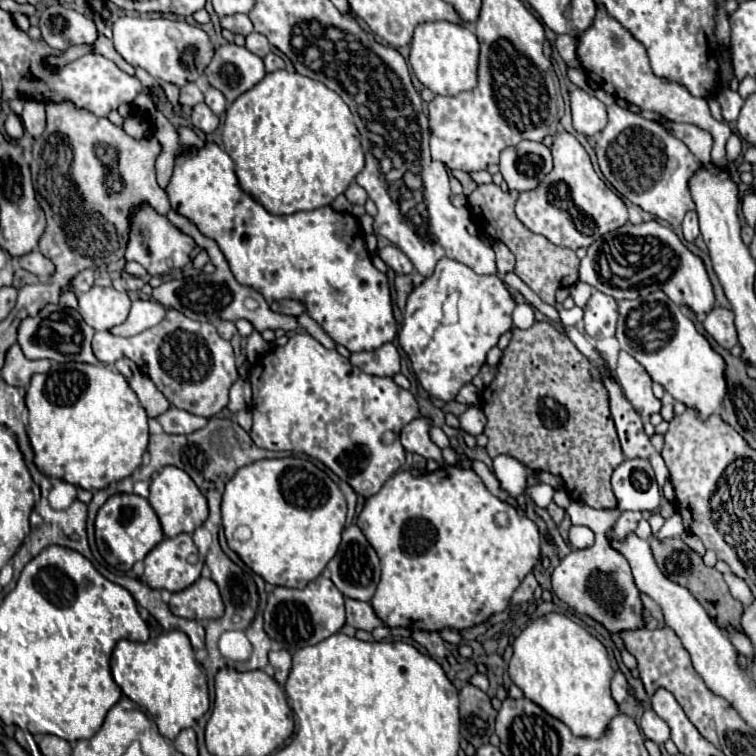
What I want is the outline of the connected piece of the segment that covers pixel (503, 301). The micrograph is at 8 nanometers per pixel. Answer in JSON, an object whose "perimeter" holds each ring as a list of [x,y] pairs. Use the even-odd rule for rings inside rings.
{"perimeter":[[[442,258],[434,274],[408,296],[402,328],[398,332],[398,342],[408,354],[422,388],[444,402],[454,400],[458,390],[480,372],[488,350],[512,328],[514,306],[500,276],[480,276],[452,258]]]}

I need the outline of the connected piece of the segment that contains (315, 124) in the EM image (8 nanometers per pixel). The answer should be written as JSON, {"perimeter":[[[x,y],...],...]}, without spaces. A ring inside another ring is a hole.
{"perimeter":[[[278,70],[266,74],[226,110],[224,150],[236,164],[242,190],[270,214],[332,204],[364,168],[360,134],[342,98],[312,78]]]}

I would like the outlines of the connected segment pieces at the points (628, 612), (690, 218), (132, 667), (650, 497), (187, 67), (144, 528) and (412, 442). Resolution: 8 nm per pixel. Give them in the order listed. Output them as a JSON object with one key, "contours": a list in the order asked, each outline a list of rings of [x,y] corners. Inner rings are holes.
{"contours":[[[[596,518],[590,524],[594,524],[592,530],[596,534],[594,546],[584,550],[572,550],[558,564],[552,574],[552,590],[576,612],[598,620],[608,632],[618,634],[620,630],[634,630],[644,624],[640,614],[642,602],[638,598],[640,592],[634,586],[626,558],[608,542],[606,532],[612,526],[612,518]]],[[[688,212],[684,222],[682,222],[682,230],[684,230],[684,238],[688,242],[694,242],[700,236],[700,226],[698,226],[698,216],[694,212]]],[[[178,630],[166,632],[156,640],[148,640],[144,644],[120,640],[112,652],[110,670],[120,690],[152,714],[160,734],[168,740],[174,740],[180,730],[192,728],[198,718],[202,718],[210,708],[204,672],[196,664],[190,640]]],[[[624,460],[612,474],[612,490],[618,498],[618,508],[624,510],[650,510],[660,506],[660,488],[648,460]]],[[[118,18],[114,22],[114,46],[128,64],[144,68],[156,82],[170,82],[178,88],[204,76],[206,66],[214,58],[210,36],[200,26],[168,18]]],[[[116,494],[106,500],[96,516],[96,546],[102,558],[116,570],[128,572],[164,538],[160,520],[146,498],[138,494]]],[[[416,418],[402,428],[400,440],[402,440],[402,446],[404,446],[406,452],[416,452],[424,458],[434,458],[442,464],[442,452],[428,436],[430,426],[432,424],[430,424],[428,418]]]]}

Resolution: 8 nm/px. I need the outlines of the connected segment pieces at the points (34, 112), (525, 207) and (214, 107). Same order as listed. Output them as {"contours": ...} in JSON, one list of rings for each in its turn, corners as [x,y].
{"contours":[[[[32,98],[24,100],[24,112],[22,112],[22,124],[26,128],[26,132],[32,138],[40,138],[46,126],[46,116],[38,114],[38,102],[34,102]]],[[[562,132],[552,146],[554,170],[544,178],[538,190],[522,192],[516,200],[518,220],[534,234],[546,236],[552,244],[570,250],[588,248],[594,240],[628,222],[628,212],[618,194],[614,194],[594,172],[592,162],[580,142]]],[[[208,88],[208,92],[206,92],[206,104],[208,104],[208,108],[210,108],[214,114],[222,114],[222,112],[226,110],[226,98],[224,98],[224,94],[222,94],[220,90],[216,90],[216,88]]]]}

